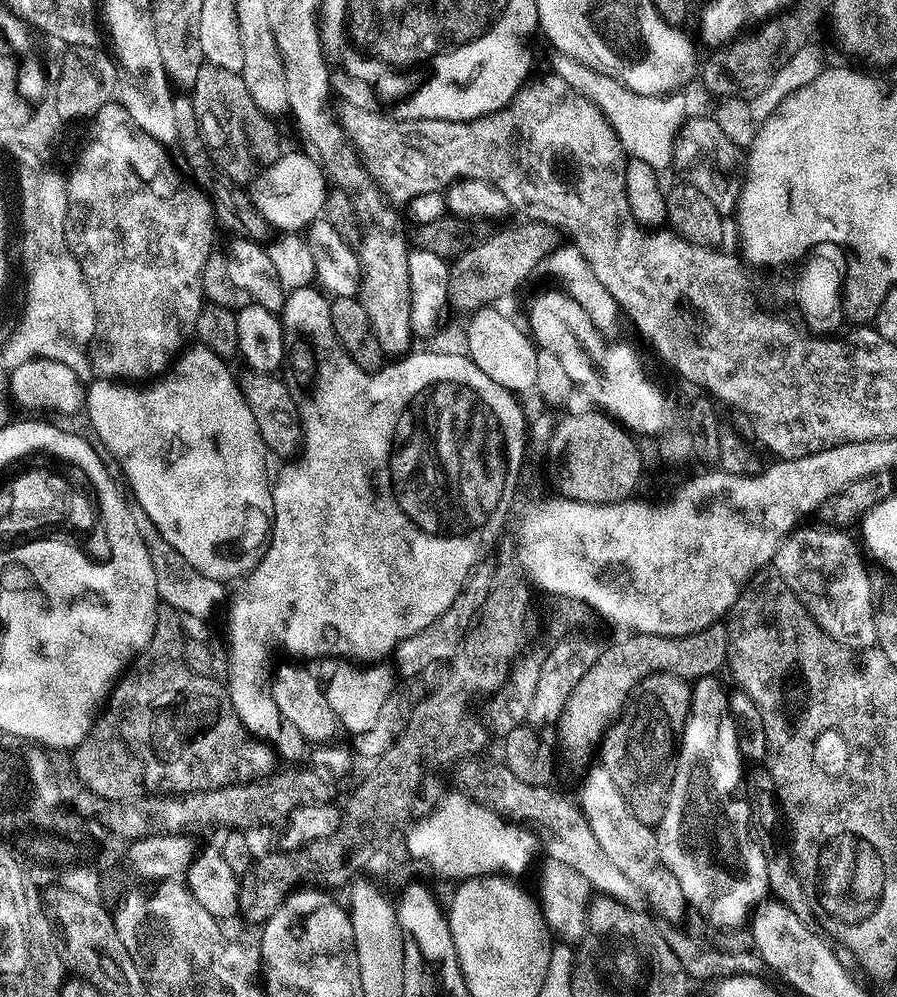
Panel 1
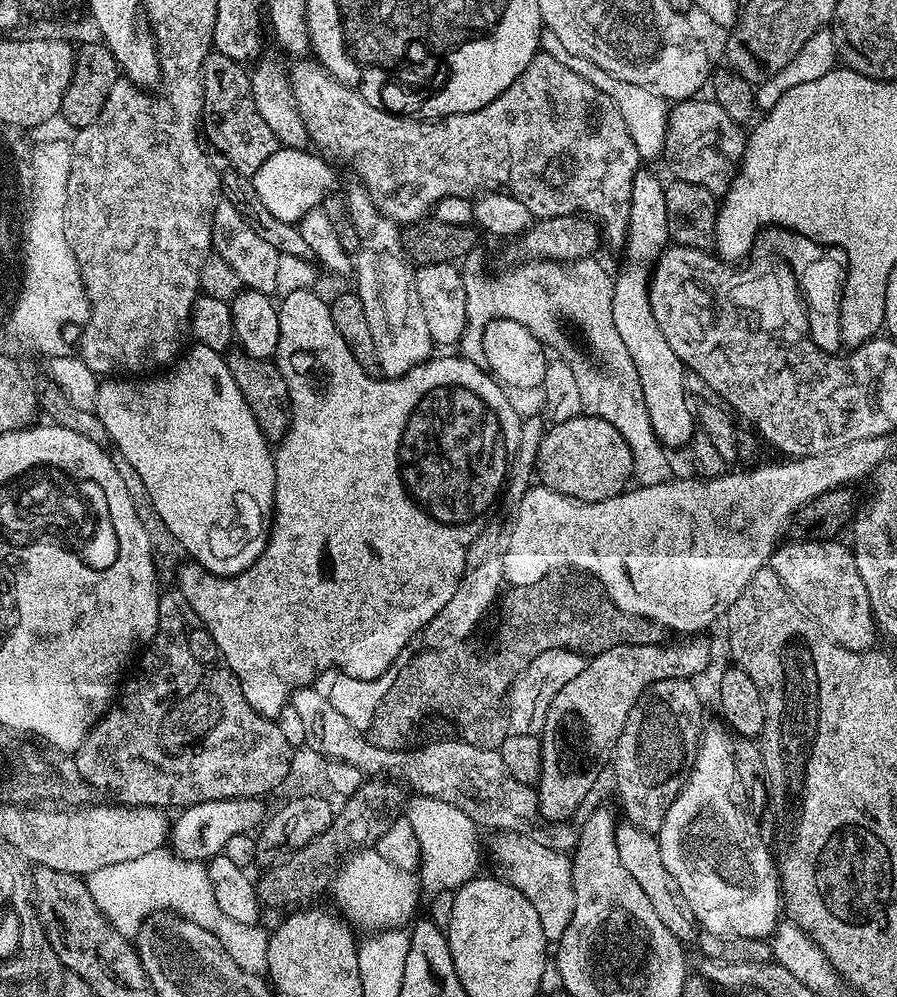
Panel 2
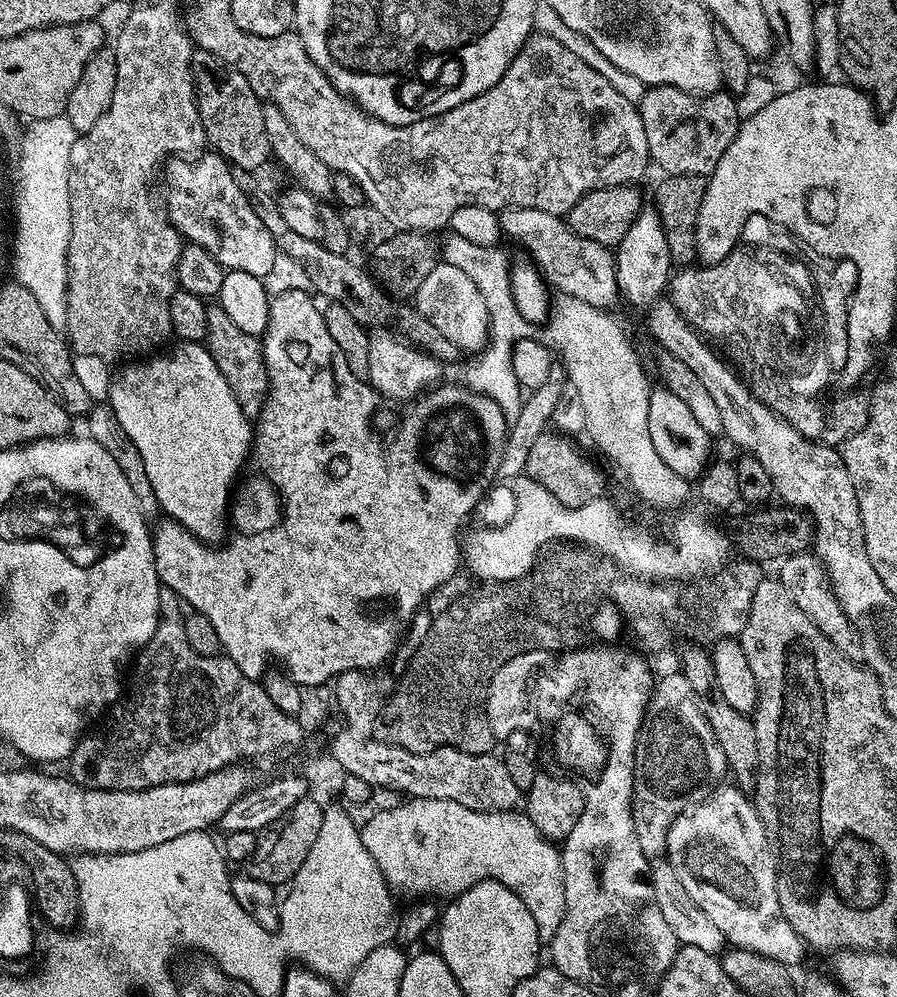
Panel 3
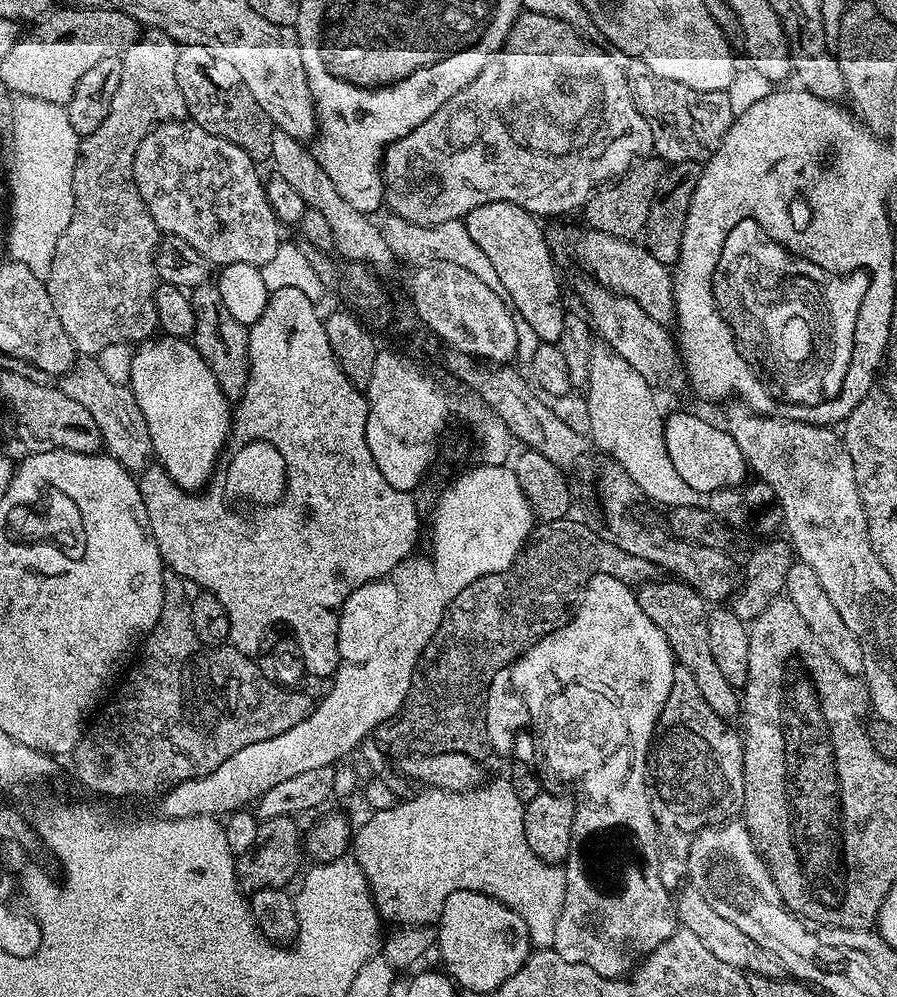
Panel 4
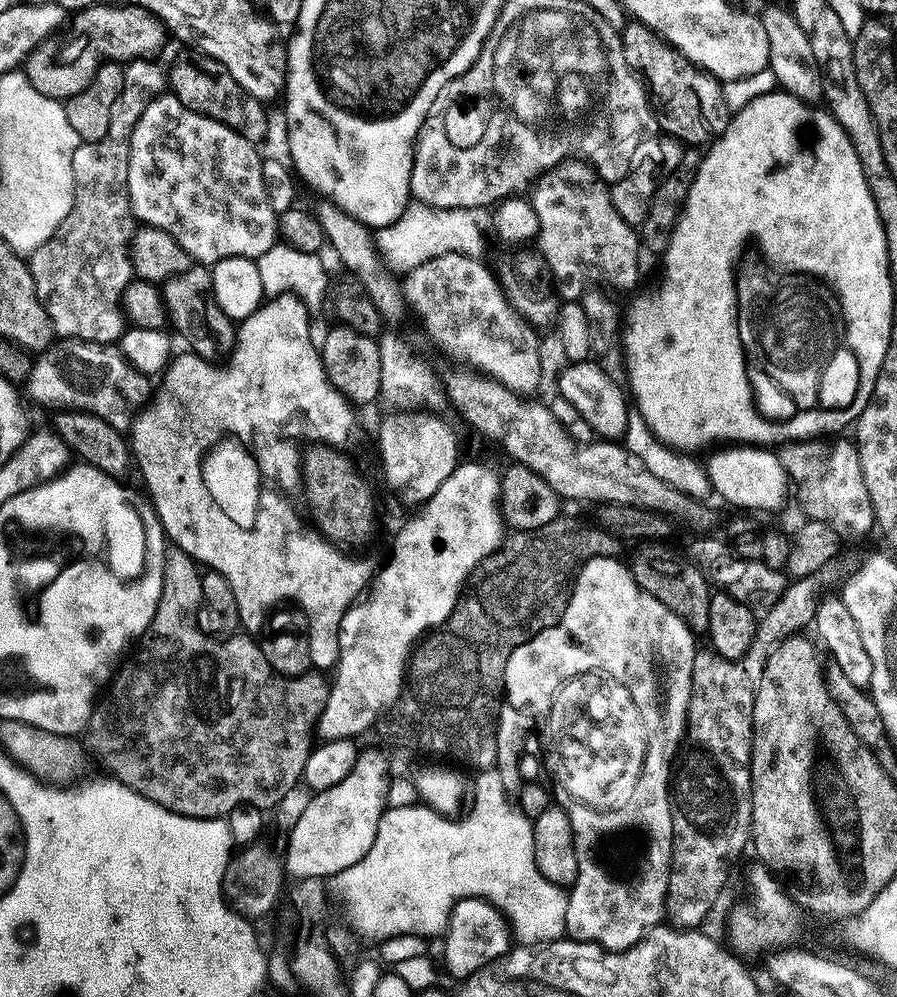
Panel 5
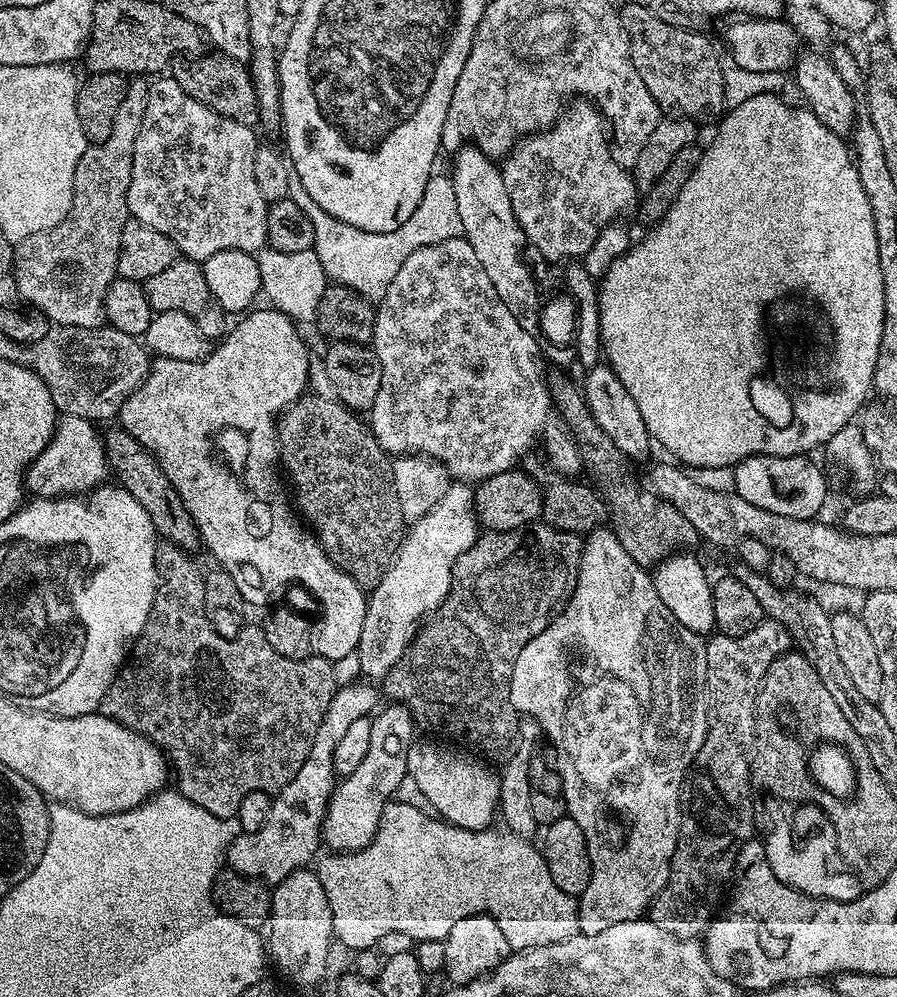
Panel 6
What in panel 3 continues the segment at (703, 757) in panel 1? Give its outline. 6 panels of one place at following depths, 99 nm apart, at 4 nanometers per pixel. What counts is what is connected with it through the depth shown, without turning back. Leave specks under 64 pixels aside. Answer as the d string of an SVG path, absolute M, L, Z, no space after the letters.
M735 786L724 787L717 787L711 794L703 797L699 802L693 803L691 807L677 816L676 821L673 822L668 831L667 859L670 861L672 869L678 874L678 882L682 882L682 886L686 886L686 894L690 894L690 898L694 898L697 906L713 920L714 926L718 926L718 930L722 930L724 939L729 945L745 948L746 950L754 950L766 958L774 958L779 964L795 966L803 958L804 952L806 953L806 945L788 919L780 915L780 903L774 887L776 882L776 858L771 844L768 843L768 832L764 829L764 823L756 812L753 801Z

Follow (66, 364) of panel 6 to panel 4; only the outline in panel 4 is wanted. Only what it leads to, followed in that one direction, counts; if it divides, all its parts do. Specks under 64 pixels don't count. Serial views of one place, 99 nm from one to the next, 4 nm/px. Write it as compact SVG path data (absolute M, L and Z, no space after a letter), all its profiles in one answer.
M80 358L62 376L58 386L63 392L70 394L74 402L82 402L82 406L90 410L90 418L98 422L98 430L104 439L103 447L107 455L113 456L123 468L133 474L139 474L149 467L153 451L148 434L148 423L142 418L138 402L127 383L111 380L100 369L95 359Z

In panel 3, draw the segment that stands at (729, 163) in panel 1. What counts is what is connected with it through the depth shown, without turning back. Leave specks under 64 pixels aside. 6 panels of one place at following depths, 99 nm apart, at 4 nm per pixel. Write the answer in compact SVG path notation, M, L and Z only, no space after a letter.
M657 84L645 91L643 99L638 102L638 111L642 118L642 126L646 130L649 157L661 168L661 173L670 176L694 174L705 178L712 175L712 171L722 162L722 154L726 154L726 146L734 142L741 126L740 115L736 109L736 96L727 91L697 94L683 92L674 86Z

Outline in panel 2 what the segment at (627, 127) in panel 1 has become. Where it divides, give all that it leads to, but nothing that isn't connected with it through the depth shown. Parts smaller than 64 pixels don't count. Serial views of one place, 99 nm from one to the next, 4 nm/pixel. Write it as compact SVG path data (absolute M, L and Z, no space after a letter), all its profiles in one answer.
M554 38L549 39L549 44L547 41L546 51L550 54L550 58L558 58L558 62L562 62L574 74L589 80L598 90L602 90L613 100L630 130L630 138L640 157L659 157L663 153L664 130L668 125L670 111L669 101L663 100L658 94L650 94L650 90L642 90L642 86L634 86L630 82L622 82L618 78L614 78L606 70L602 70L602 66L594 66L594 62L590 62L586 58L570 54L570 50L566 50L566 46L562 46L562 42L558 42Z

